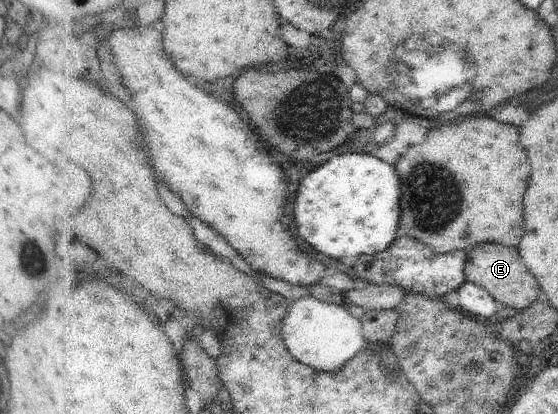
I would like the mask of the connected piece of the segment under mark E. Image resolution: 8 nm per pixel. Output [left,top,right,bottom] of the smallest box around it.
[468,243,539,311]

